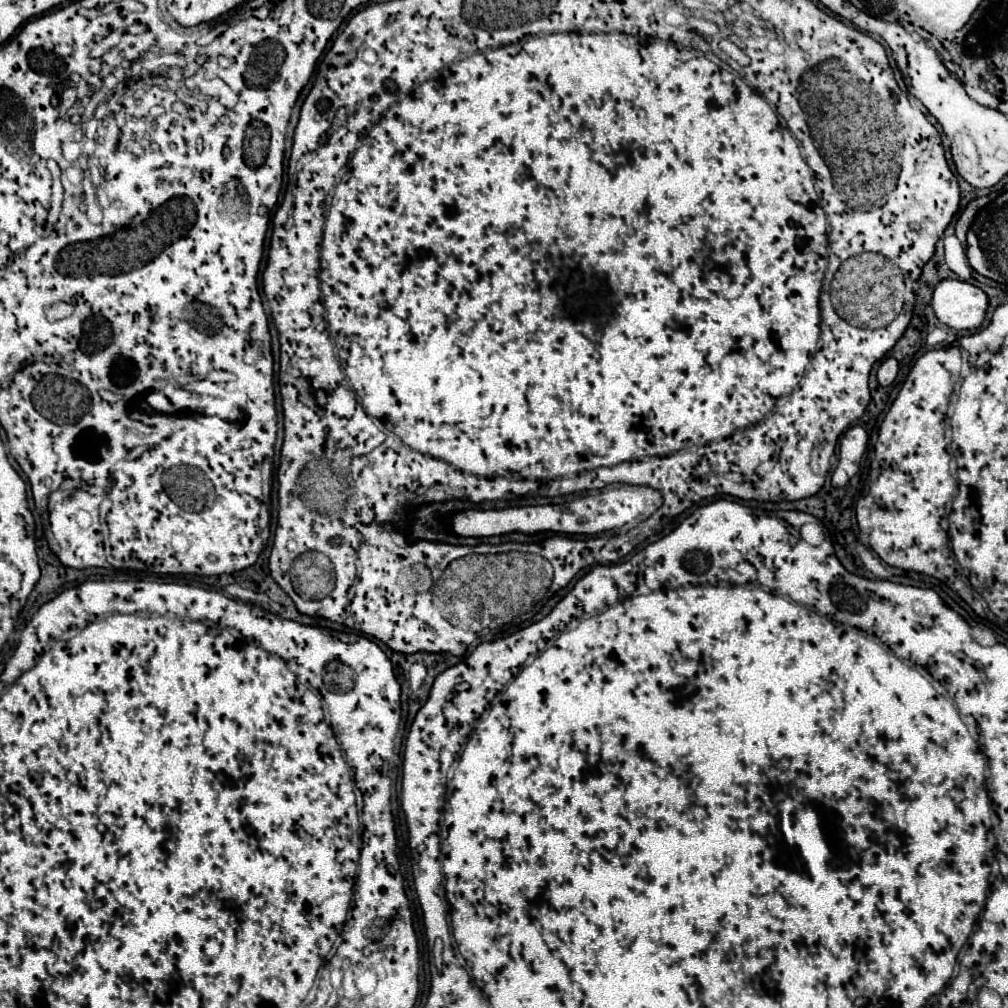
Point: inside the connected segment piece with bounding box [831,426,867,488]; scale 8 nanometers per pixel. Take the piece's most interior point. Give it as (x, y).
(854, 442)

